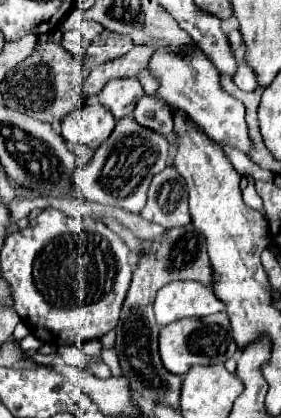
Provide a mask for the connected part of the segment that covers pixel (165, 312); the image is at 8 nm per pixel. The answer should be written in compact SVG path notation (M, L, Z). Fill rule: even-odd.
M174 281L162 287L154 301L158 325L168 325L184 317L204 317L224 311L224 303L198 281Z

